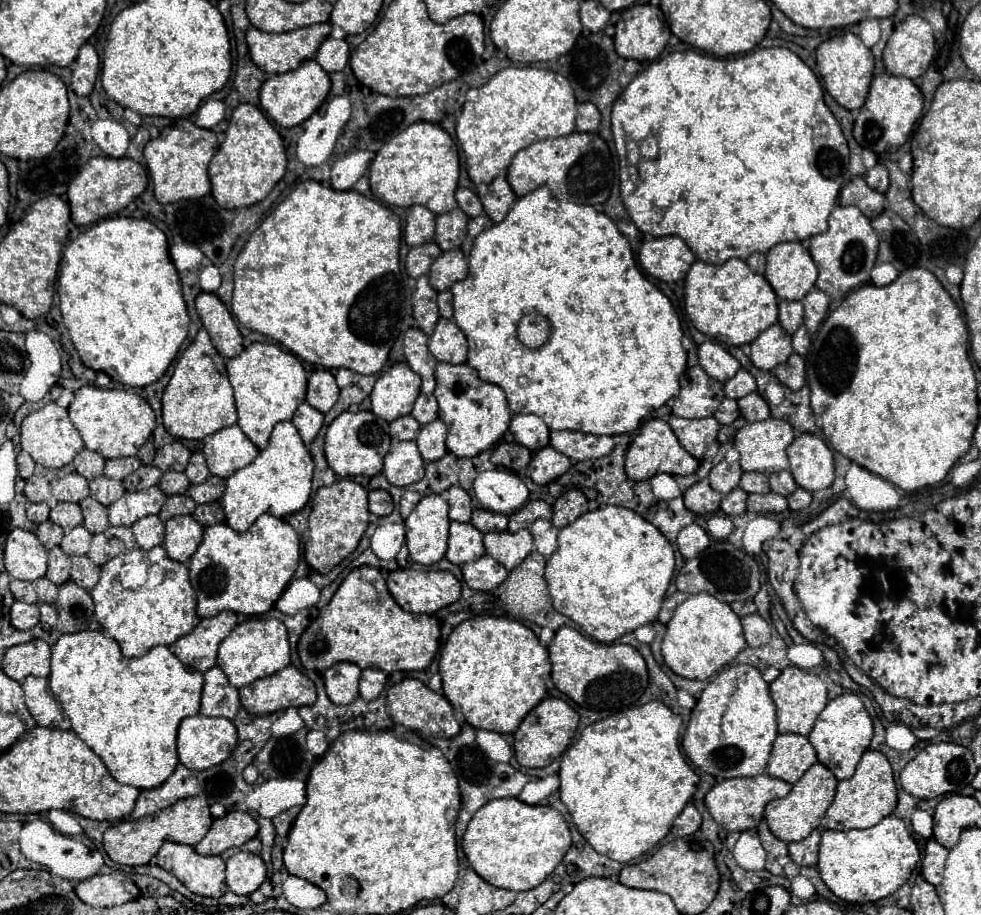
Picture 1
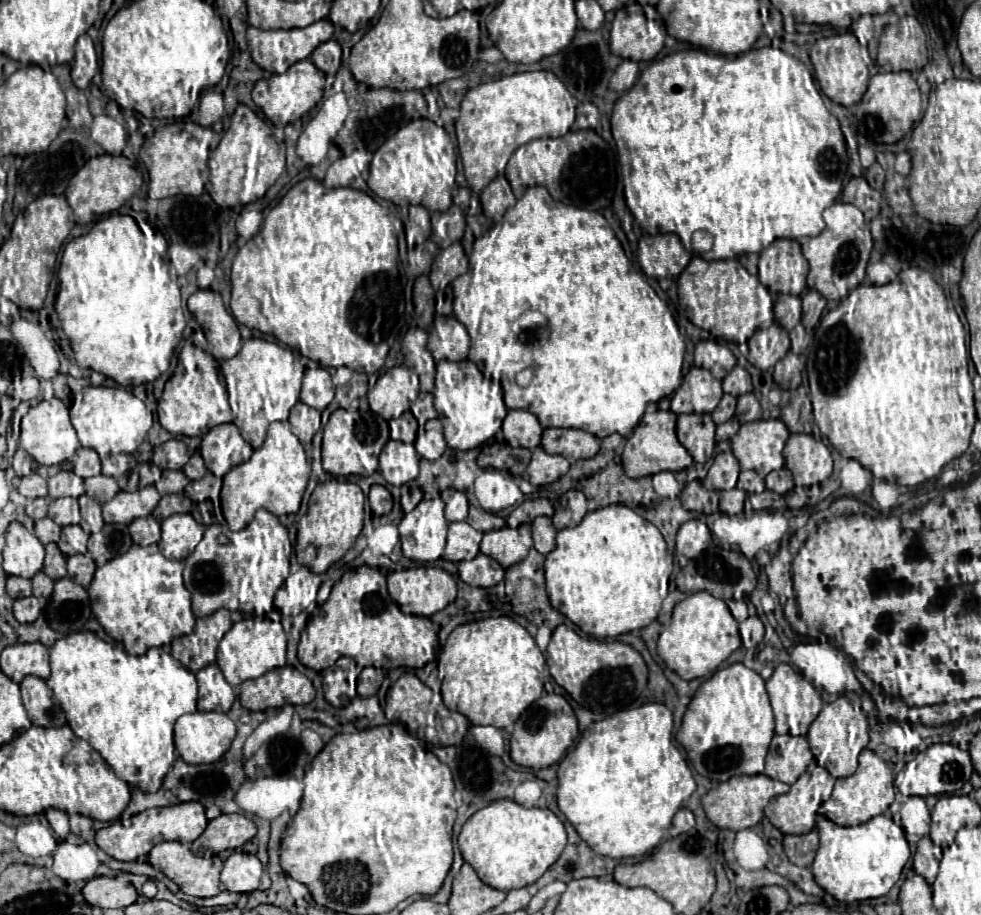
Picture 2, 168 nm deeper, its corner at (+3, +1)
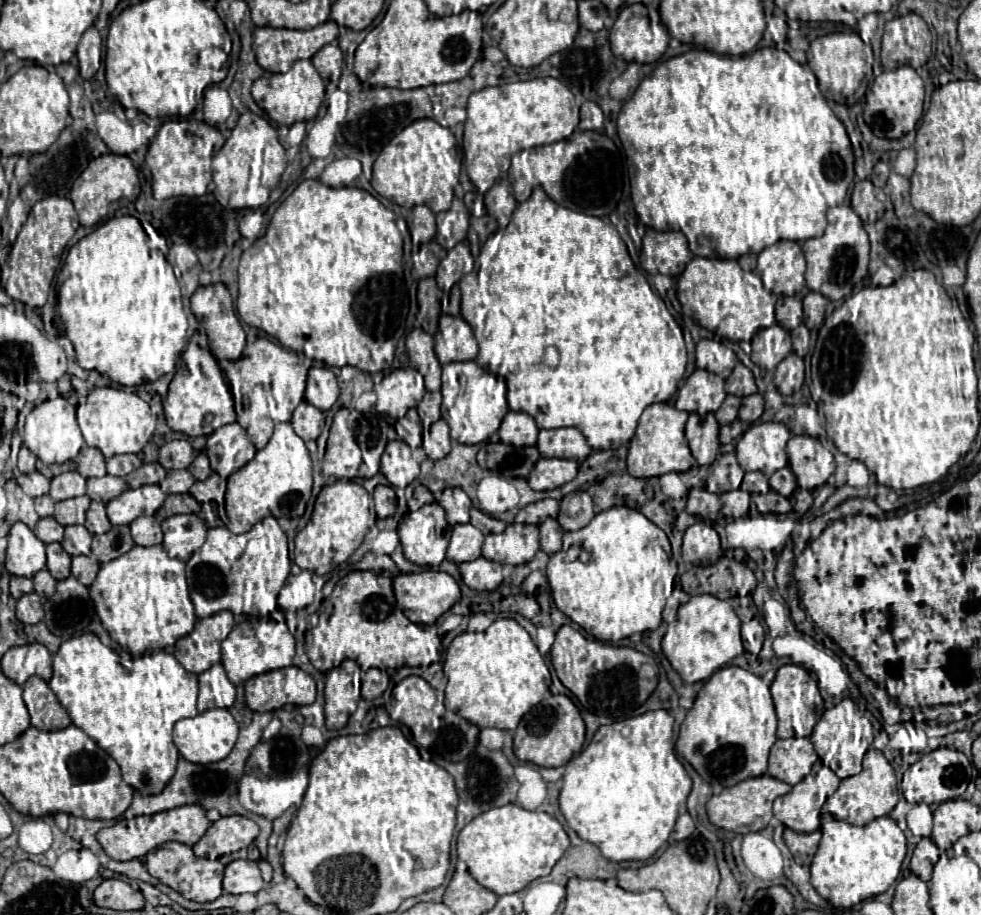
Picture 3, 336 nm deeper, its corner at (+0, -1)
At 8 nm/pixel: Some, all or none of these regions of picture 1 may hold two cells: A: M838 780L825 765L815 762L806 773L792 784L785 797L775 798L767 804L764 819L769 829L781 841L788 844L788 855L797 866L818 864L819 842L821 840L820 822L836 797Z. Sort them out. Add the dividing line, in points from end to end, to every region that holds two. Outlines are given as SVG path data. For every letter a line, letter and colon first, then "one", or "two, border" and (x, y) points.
A: two, border (819, 829), (814, 829), (801, 840), (787, 843)

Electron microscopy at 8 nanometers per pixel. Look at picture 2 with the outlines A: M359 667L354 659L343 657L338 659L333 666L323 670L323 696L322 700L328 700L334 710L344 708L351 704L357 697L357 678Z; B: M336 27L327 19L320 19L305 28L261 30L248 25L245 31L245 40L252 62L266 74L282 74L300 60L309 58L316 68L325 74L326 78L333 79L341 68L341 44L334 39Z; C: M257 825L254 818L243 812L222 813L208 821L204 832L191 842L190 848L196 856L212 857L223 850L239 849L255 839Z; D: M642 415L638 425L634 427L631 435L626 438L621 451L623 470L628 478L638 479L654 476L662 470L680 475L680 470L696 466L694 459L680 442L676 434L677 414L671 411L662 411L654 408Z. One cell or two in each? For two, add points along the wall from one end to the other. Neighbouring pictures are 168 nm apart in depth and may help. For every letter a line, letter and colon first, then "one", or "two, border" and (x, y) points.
A: one
B: two, border (333, 38), (322, 42), (309, 57)
C: one
D: one

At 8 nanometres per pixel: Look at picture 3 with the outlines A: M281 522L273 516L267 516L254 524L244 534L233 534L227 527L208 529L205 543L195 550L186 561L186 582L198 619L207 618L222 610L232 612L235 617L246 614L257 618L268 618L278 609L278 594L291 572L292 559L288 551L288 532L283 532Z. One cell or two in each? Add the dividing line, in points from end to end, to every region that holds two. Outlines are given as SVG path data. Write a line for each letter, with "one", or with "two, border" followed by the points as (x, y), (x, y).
A: one

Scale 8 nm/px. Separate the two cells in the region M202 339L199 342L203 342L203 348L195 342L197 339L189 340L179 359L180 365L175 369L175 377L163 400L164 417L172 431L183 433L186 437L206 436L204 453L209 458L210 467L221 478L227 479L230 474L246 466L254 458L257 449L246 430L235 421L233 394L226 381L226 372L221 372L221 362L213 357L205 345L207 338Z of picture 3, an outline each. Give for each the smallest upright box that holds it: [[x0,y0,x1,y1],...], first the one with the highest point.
[[163,337,236,437],[204,422,256,478]]

